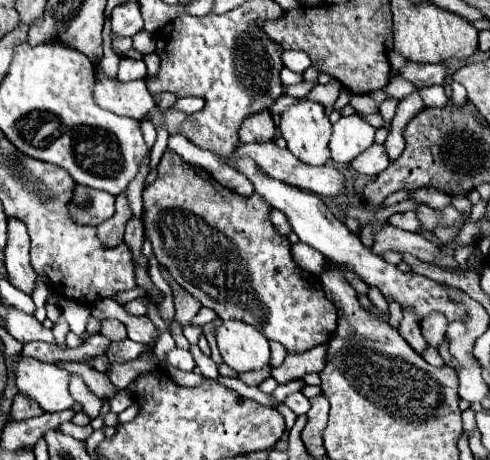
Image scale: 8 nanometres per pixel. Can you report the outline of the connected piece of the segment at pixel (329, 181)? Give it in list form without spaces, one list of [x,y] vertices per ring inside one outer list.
[[[266,142],[266,144],[242,144],[236,148],[234,156],[248,156],[254,160],[254,164],[258,168],[262,168],[262,172],[274,180],[280,180],[284,184],[296,186],[300,190],[306,192],[314,192],[314,194],[322,194],[322,196],[338,196],[344,194],[344,176],[332,168],[332,166],[306,166],[302,162],[298,162],[298,158],[294,154],[288,152],[288,148],[278,148],[274,142]]]

